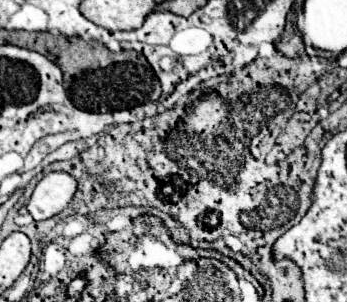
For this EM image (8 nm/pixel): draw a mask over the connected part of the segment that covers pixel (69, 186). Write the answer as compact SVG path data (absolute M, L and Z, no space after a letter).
M49 172L35 186L27 210L35 220L47 220L57 216L69 206L77 192L77 180L67 172Z

